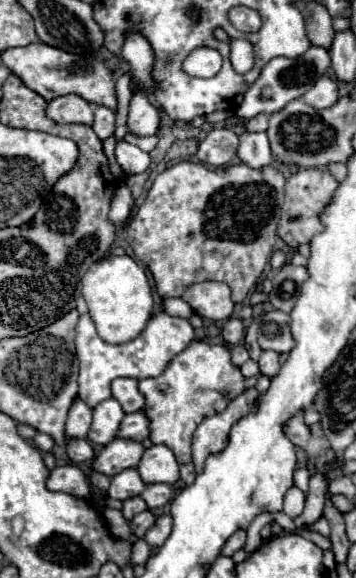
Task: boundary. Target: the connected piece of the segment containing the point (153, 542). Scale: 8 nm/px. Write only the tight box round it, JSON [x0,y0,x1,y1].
[144,515,172,547]

